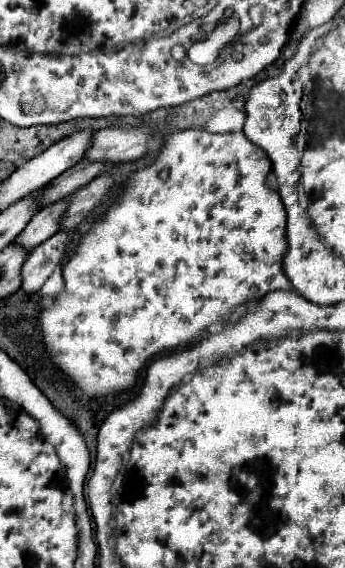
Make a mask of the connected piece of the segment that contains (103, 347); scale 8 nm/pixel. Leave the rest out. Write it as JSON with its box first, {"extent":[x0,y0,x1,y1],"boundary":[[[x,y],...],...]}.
{"extent":[38,129,294,399],"boundary":[[[184,129],[170,133],[164,139],[164,147],[160,149],[158,157],[152,165],[146,165],[144,169],[132,173],[126,181],[124,191],[116,197],[116,201],[108,207],[102,219],[98,219],[88,233],[80,239],[74,255],[68,259],[68,263],[62,267],[62,277],[66,281],[66,287],[54,297],[50,307],[44,307],[38,313],[38,329],[42,333],[42,341],[46,345],[46,351],[52,359],[52,363],[64,371],[72,383],[88,397],[102,399],[106,395],[132,389],[138,381],[140,369],[156,355],[170,353],[182,345],[190,345],[200,339],[200,335],[218,321],[226,321],[232,311],[238,305],[246,305],[250,301],[260,301],[266,293],[276,289],[294,289],[290,279],[284,273],[282,259],[288,251],[286,243],[286,211],[280,201],[280,195],[268,187],[266,177],[270,173],[272,165],[270,159],[262,149],[258,149],[252,141],[246,139],[242,131],[232,133],[210,133],[206,129]]]}

